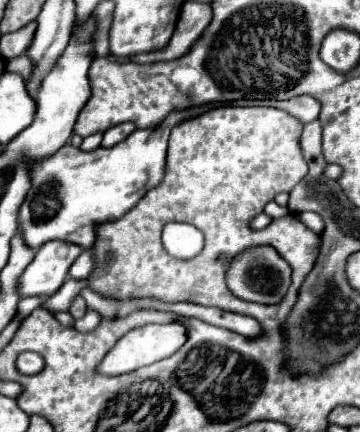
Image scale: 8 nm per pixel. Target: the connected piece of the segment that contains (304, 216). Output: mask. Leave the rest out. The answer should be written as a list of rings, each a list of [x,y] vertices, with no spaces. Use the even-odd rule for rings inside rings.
[[[302,212],[302,214],[300,214],[300,220],[302,220],[308,228],[312,228],[316,234],[320,234],[320,232],[324,230],[324,220],[322,220],[316,212]]]

